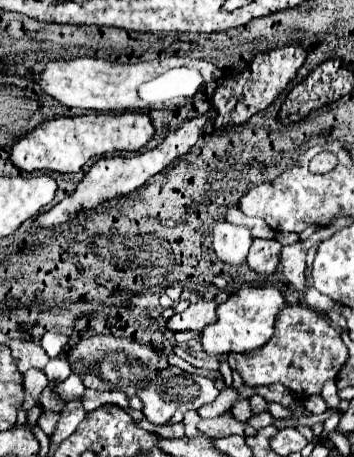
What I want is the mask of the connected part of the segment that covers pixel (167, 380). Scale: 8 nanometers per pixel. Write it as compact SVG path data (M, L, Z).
M168 367L168 369L158 371L158 377L152 379L146 389L138 391L138 397L144 403L142 413L146 415L146 419L152 421L154 425L164 425L164 423L170 421L174 411L178 411L178 409L182 409L182 411L188 411L188 409L198 411L202 405L216 401L218 393L220 391L216 389L212 379L202 377L202 375L192 375L192 373L188 373L184 369L178 369L178 367Z

